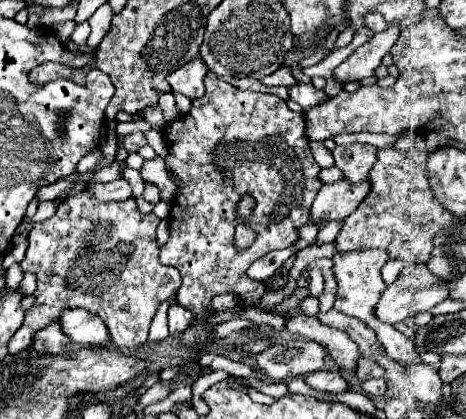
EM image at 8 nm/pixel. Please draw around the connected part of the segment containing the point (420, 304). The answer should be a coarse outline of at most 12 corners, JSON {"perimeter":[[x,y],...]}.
{"perimeter":[[405,266],[375,314],[397,324],[449,298],[427,266]]}

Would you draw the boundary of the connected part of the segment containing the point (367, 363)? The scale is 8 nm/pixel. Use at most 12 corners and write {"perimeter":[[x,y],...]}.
{"perimeter":[[359,358],[355,376],[361,382],[369,378],[385,378],[373,360]]}

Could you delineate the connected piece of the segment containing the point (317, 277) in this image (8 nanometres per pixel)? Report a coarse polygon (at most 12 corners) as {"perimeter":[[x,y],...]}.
{"perimeter":[[320,270],[309,273],[309,292],[318,297],[324,289]]}

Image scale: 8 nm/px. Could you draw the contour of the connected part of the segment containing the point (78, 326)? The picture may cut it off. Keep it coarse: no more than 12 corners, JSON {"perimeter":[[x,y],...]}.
{"perimeter":[[83,308],[65,310],[59,318],[73,344],[101,348],[109,328]]}

